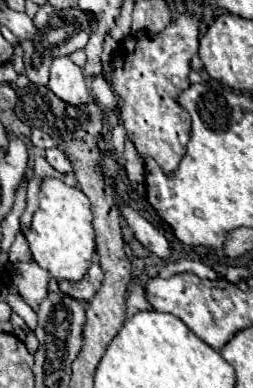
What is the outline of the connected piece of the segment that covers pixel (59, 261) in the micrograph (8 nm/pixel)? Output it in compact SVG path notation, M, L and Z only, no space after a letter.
M47 178L45 182L41 182L39 200L41 204L27 234L33 260L41 268L49 270L53 278L77 282L91 266L95 254L95 230L89 198L77 186L69 186L57 178Z

